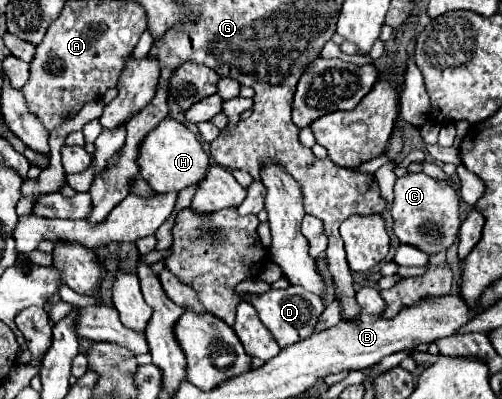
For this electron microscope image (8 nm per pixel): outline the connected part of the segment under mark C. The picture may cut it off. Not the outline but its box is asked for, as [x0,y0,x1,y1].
[392,172,462,254]

